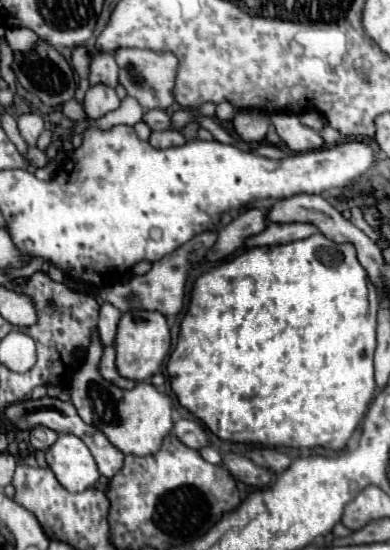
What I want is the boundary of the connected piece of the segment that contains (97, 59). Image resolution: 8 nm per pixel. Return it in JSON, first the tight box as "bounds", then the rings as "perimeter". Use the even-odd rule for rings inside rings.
{"bounds":[89,53,119,87],"perimeter":[[[93,53],[91,59],[91,75],[89,75],[89,83],[109,83],[109,87],[115,87],[117,81],[117,73],[119,67],[115,63],[113,55],[101,55],[101,53]]]}

